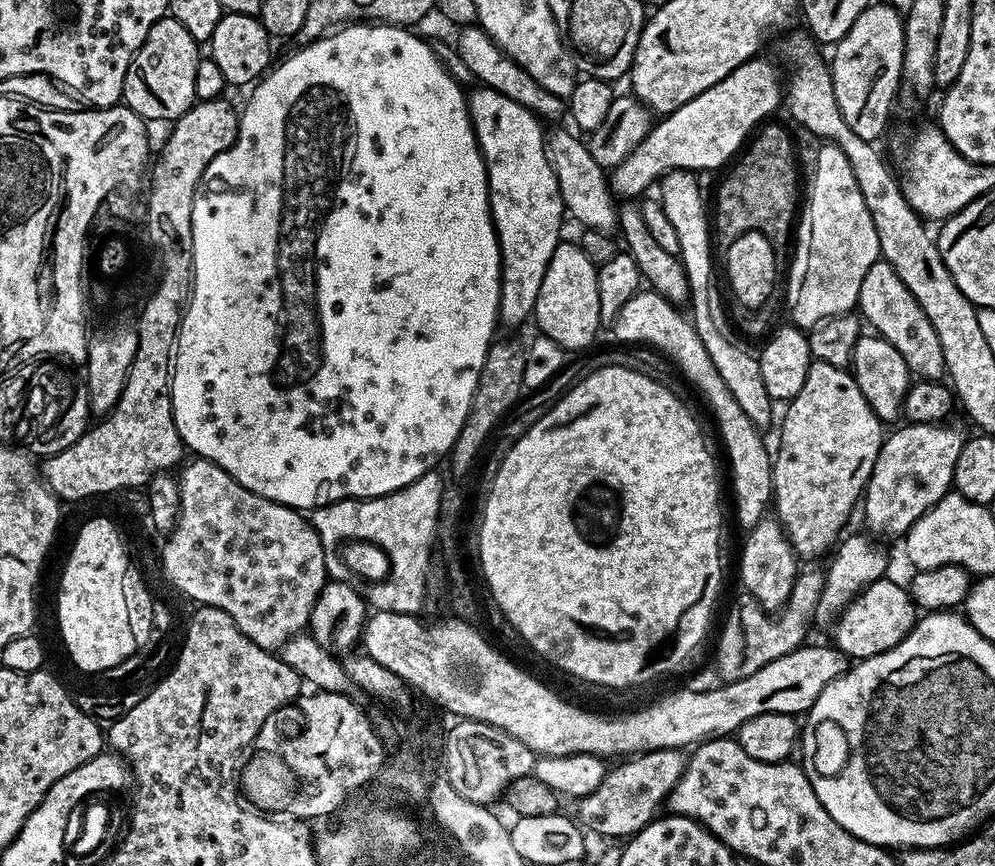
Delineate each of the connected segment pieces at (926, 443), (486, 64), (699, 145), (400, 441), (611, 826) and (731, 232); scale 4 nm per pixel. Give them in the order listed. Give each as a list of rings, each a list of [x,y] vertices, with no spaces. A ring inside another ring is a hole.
[[[948,422],[905,423],[897,432],[884,437],[868,487],[862,497],[867,531],[873,537],[903,537],[922,514],[926,514],[952,488],[954,462],[962,450],[966,436]]]
[[[465,25],[459,32],[456,48],[458,56],[465,68],[476,78],[481,85],[493,89],[495,92],[510,98],[511,101],[518,102],[519,105],[526,106],[538,116],[550,118],[556,122],[561,114],[565,113],[565,101],[556,95],[551,95],[544,87],[538,86],[534,78],[519,67],[508,55],[506,55],[498,45],[489,38],[487,32],[479,25]]]
[[[760,59],[747,60],[726,74],[722,82],[710,86],[710,90],[702,90],[702,94],[678,106],[678,110],[657,119],[640,145],[622,163],[611,169],[611,191],[617,197],[624,196],[620,198],[640,198],[651,184],[653,187],[667,172],[683,170],[700,174],[703,168],[723,169],[745,147],[754,129],[763,125],[779,104],[781,107],[781,73],[780,76],[776,73],[770,61]]]
[[[352,22],[352,23],[349,23],[349,24],[348,24],[348,25],[347,25],[347,26],[344,26],[344,27],[341,27],[341,28],[340,28],[340,29],[339,29],[339,30],[336,30],[336,31],[333,31],[333,32],[332,32],[332,33],[331,33],[331,34],[325,34],[325,35],[323,35],[323,36],[321,36],[321,37],[320,37],[320,39],[319,39],[319,40],[316,40],[316,41],[315,41],[315,42],[313,42],[313,44],[305,44],[305,45],[303,45],[303,46],[300,46],[300,47],[297,47],[297,49],[298,49],[298,50],[297,50],[297,52],[296,52],[296,53],[294,53],[294,54],[293,54],[293,56],[288,56],[288,57],[286,57],[286,58],[285,58],[285,60],[284,60],[284,61],[282,61],[282,62],[281,62],[281,64],[280,64],[280,65],[278,65],[278,64],[279,64],[279,63],[277,63],[277,64],[276,64],[276,65],[275,65],[275,67],[273,67],[273,68],[272,68],[272,69],[271,69],[271,71],[269,71],[269,72],[268,72],[268,73],[267,73],[267,75],[265,75],[265,76],[264,76],[264,77],[263,77],[263,79],[261,79],[261,80],[260,80],[260,81],[259,81],[259,83],[257,83],[257,84],[256,84],[256,85],[255,85],[255,87],[253,87],[253,88],[252,88],[252,89],[251,89],[251,91],[252,91],[252,90],[253,90],[253,92],[252,92],[252,97],[250,97],[250,98],[249,98],[249,100],[248,100],[248,105],[246,105],[246,106],[245,106],[245,108],[242,108],[242,111],[241,111],[241,112],[240,112],[240,113],[239,113],[239,117],[240,117],[240,125],[239,125],[239,126],[238,126],[238,134],[237,134],[237,135],[236,135],[236,141],[234,141],[234,143],[233,143],[233,144],[231,144],[231,146],[229,146],[229,148],[228,148],[228,149],[227,149],[227,150],[226,150],[226,151],[225,151],[225,152],[219,152],[219,154],[218,154],[218,155],[217,155],[217,156],[215,156],[215,157],[214,157],[214,159],[212,159],[212,161],[211,161],[211,162],[210,162],[210,166],[206,166],[206,170],[205,170],[205,171],[204,171],[204,173],[203,173],[203,174],[202,174],[202,178],[201,178],[201,179],[200,179],[200,181],[199,181],[199,182],[198,182],[198,186],[197,186],[197,187],[196,187],[196,193],[195,193],[195,194],[194,194],[194,210],[193,210],[193,211],[192,211],[192,218],[193,218],[193,221],[196,221],[196,222],[199,222],[199,224],[198,224],[198,227],[197,227],[197,228],[196,228],[196,229],[195,229],[195,232],[194,232],[194,247],[193,247],[193,250],[192,250],[192,291],[193,291],[193,293],[196,293],[196,294],[199,294],[199,292],[200,292],[200,291],[202,291],[202,290],[203,290],[203,288],[208,288],[208,292],[209,292],[209,294],[210,294],[210,295],[212,295],[212,296],[220,296],[220,300],[212,300],[212,301],[208,301],[208,300],[204,300],[204,301],[202,301],[202,302],[201,302],[201,304],[200,304],[200,300],[199,300],[199,298],[198,298],[198,296],[199,296],[199,295],[196,295],[196,294],[193,294],[193,295],[191,295],[191,296],[189,296],[189,298],[188,298],[188,302],[187,302],[187,305],[186,305],[186,307],[185,307],[185,308],[184,308],[184,309],[183,309],[183,312],[182,312],[182,315],[181,315],[181,318],[180,318],[180,329],[179,329],[179,330],[178,330],[178,331],[176,331],[176,342],[175,342],[175,345],[174,345],[174,359],[173,359],[173,361],[172,361],[172,383],[171,383],[171,386],[172,386],[172,413],[173,413],[173,414],[174,414],[174,422],[175,422],[175,423],[176,423],[176,429],[177,429],[177,430],[178,430],[178,434],[179,434],[179,435],[180,435],[180,441],[182,441],[182,443],[184,443],[184,447],[185,447],[185,449],[187,449],[187,451],[188,451],[188,452],[189,452],[189,453],[192,453],[192,454],[195,454],[195,455],[196,455],[196,456],[197,456],[197,457],[200,457],[200,458],[203,458],[203,459],[206,459],[206,460],[213,460],[213,461],[214,461],[214,462],[215,462],[215,464],[217,464],[217,465],[218,465],[218,467],[219,467],[219,468],[221,468],[221,469],[222,469],[222,470],[226,470],[226,471],[227,471],[227,472],[229,472],[229,473],[230,473],[230,475],[231,475],[231,476],[232,476],[232,477],[233,477],[233,478],[234,478],[234,479],[236,479],[236,480],[237,480],[237,481],[238,481],[238,482],[239,482],[239,484],[241,484],[241,485],[242,485],[242,486],[246,486],[246,487],[247,487],[247,488],[249,488],[249,489],[250,489],[250,490],[251,490],[251,491],[252,491],[252,492],[257,492],[257,494],[258,494],[258,495],[260,495],[260,496],[265,496],[265,497],[266,497],[266,498],[267,498],[267,499],[268,499],[268,500],[272,500],[272,501],[273,501],[273,502],[275,502],[275,504],[285,504],[285,506],[287,506],[287,507],[288,507],[288,508],[294,508],[294,509],[297,509],[297,510],[315,510],[315,509],[317,509],[317,508],[320,508],[320,507],[321,507],[321,506],[322,506],[322,505],[324,505],[324,504],[333,504],[333,503],[334,503],[334,501],[336,501],[336,500],[351,500],[351,499],[353,499],[353,498],[367,498],[367,497],[369,497],[369,496],[385,496],[385,495],[386,495],[386,494],[390,494],[390,493],[391,493],[391,492],[396,492],[396,491],[397,491],[397,490],[399,490],[399,489],[400,489],[400,488],[405,488],[405,486],[406,486],[406,485],[407,485],[407,484],[412,484],[412,483],[413,483],[413,482],[415,482],[415,481],[416,481],[416,480],[417,480],[417,478],[418,478],[418,477],[419,477],[419,476],[421,476],[421,475],[422,475],[422,474],[426,474],[426,473],[427,473],[427,472],[429,472],[429,471],[430,471],[430,469],[431,469],[431,468],[432,468],[432,467],[433,467],[433,465],[435,465],[435,464],[432,464],[432,463],[434,463],[434,462],[435,462],[435,460],[436,460],[436,459],[438,459],[438,458],[439,458],[439,456],[444,456],[444,457],[447,457],[447,456],[448,456],[448,455],[449,455],[449,453],[451,453],[451,451],[452,451],[452,447],[454,447],[454,446],[455,446],[455,445],[456,445],[456,439],[457,439],[457,438],[458,438],[458,434],[459,434],[459,433],[460,433],[460,431],[461,431],[461,430],[462,430],[462,426],[463,426],[463,425],[464,425],[464,423],[465,423],[465,422],[466,422],[466,418],[467,418],[467,417],[468,417],[468,411],[469,411],[469,410],[470,410],[470,406],[471,406],[471,405],[472,405],[472,399],[473,399],[473,398],[474,398],[474,394],[475,394],[475,393],[476,393],[476,387],[477,387],[477,386],[478,386],[478,385],[480,385],[480,375],[481,375],[481,374],[482,374],[482,366],[483,366],[483,365],[484,365],[484,363],[485,363],[485,362],[486,362],[486,354],[487,354],[487,353],[488,353],[488,349],[489,349],[489,348],[491,348],[491,347],[492,347],[492,345],[493,345],[493,343],[494,343],[494,337],[495,337],[495,336],[496,336],[496,335],[497,335],[497,333],[496,333],[496,334],[495,334],[495,332],[496,332],[496,328],[497,328],[497,329],[498,329],[498,317],[499,317],[499,315],[500,315],[500,243],[498,243],[498,241],[496,241],[496,228],[495,228],[495,227],[494,227],[494,226],[493,226],[493,224],[492,224],[492,208],[491,208],[491,206],[489,206],[489,205],[488,205],[488,171],[487,171],[487,170],[486,170],[486,166],[485,166],[485,165],[484,165],[484,156],[483,156],[483,154],[481,154],[481,153],[480,153],[480,144],[479,144],[479,142],[478,142],[478,141],[477,141],[477,140],[476,140],[476,131],[474,131],[474,129],[472,129],[472,115],[471,115],[471,114],[470,114],[470,113],[469,113],[469,112],[468,112],[468,102],[467,102],[467,99],[466,99],[466,92],[463,92],[463,90],[462,90],[462,89],[460,89],[460,84],[459,84],[459,82],[458,82],[458,81],[456,81],[456,80],[455,80],[455,78],[454,78],[454,77],[452,77],[452,76],[451,76],[451,74],[450,74],[450,73],[448,73],[448,72],[447,72],[447,70],[446,70],[446,69],[444,69],[444,64],[443,64],[443,62],[442,62],[442,61],[440,61],[440,60],[439,60],[439,58],[438,58],[438,57],[436,57],[436,56],[435,56],[435,54],[434,54],[434,53],[432,53],[432,48],[431,48],[431,46],[430,46],[430,45],[428,45],[428,44],[427,44],[427,42],[426,42],[426,41],[424,41],[424,40],[419,40],[419,38],[418,38],[418,37],[416,37],[416,36],[415,36],[415,34],[414,34],[414,33],[412,33],[412,32],[415,32],[415,31],[412,31],[412,30],[409,30],[409,29],[408,29],[408,28],[407,28],[407,27],[404,27],[404,26],[397,26],[397,25],[394,25],[394,24],[381,24],[381,23],[379,23],[379,22]]]
[[[679,748],[648,750],[617,763],[620,765],[607,773],[604,781],[593,793],[586,794],[578,800],[575,815],[579,823],[589,833],[597,832],[600,836],[635,836],[657,819],[678,778],[682,778],[685,763],[685,753]]]
[[[765,123],[755,133],[739,159],[727,169],[728,177],[720,184],[716,212],[714,208],[714,236],[719,243],[721,240],[721,245],[733,244],[747,232],[760,232],[772,243],[776,253],[784,254],[788,248],[788,235],[796,216],[797,149],[789,129],[772,123]]]

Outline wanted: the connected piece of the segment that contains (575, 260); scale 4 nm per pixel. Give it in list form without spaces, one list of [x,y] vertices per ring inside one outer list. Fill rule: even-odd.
[[[562,242],[550,258],[550,266],[546,266],[546,278],[542,278],[542,290],[538,290],[534,324],[540,327],[537,328],[539,335],[548,336],[569,353],[590,347],[602,327],[596,270],[597,265],[586,258],[579,243]]]

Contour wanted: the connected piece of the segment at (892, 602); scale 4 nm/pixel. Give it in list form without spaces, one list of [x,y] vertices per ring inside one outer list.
[[[892,578],[874,582],[865,592],[859,594],[848,604],[848,609],[841,614],[834,625],[836,651],[843,652],[845,657],[859,662],[874,654],[882,654],[912,633],[912,625],[918,619],[918,609],[912,602],[909,589],[895,584]]]

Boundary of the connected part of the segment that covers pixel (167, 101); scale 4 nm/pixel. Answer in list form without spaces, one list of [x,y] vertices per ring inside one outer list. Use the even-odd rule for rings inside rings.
[[[170,14],[154,22],[154,26],[150,26],[146,34],[146,42],[142,42],[142,46],[134,54],[126,70],[123,103],[130,110],[137,112],[146,122],[153,122],[152,120],[175,122],[182,114],[186,114],[193,104],[197,103],[194,94],[194,73],[198,70],[198,62],[202,59],[200,48],[201,45],[192,37],[190,30],[186,30],[186,26],[182,26],[182,22],[178,22]]]

